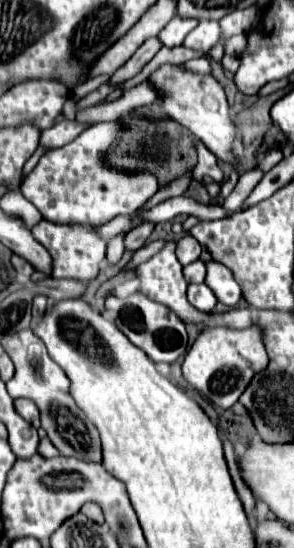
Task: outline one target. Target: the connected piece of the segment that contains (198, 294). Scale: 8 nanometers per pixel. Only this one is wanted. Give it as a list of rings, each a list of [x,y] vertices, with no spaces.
[[[189,284],[189,292],[187,292],[187,300],[203,312],[211,312],[217,304],[215,294],[207,288],[207,284]]]

